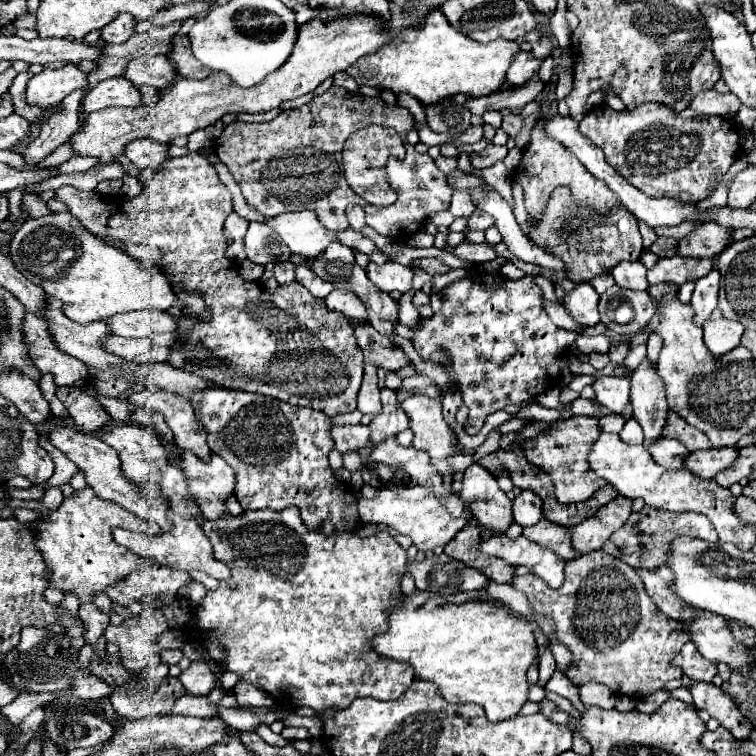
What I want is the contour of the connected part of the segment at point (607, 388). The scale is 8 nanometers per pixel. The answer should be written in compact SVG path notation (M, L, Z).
M598 376L592 382L596 392L596 400L606 406L610 412L620 414L626 404L630 404L630 380L628 378L612 378L612 376Z

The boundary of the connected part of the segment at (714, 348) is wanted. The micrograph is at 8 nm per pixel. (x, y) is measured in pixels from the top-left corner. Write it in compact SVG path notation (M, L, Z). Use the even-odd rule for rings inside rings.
M718 308L710 314L710 318L704 322L702 328L704 328L704 342L716 358L740 346L740 336L744 332L744 326L740 322L726 320Z

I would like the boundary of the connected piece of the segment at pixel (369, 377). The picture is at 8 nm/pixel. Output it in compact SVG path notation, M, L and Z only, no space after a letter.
M364 362L364 382L358 392L358 410L362 414L378 414L380 406L380 388L378 388L378 368L376 364Z

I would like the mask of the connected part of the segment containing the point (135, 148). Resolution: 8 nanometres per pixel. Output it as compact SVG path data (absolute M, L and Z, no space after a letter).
M150 138L134 140L126 146L124 154L136 168L156 168L168 158L168 144L160 144Z

